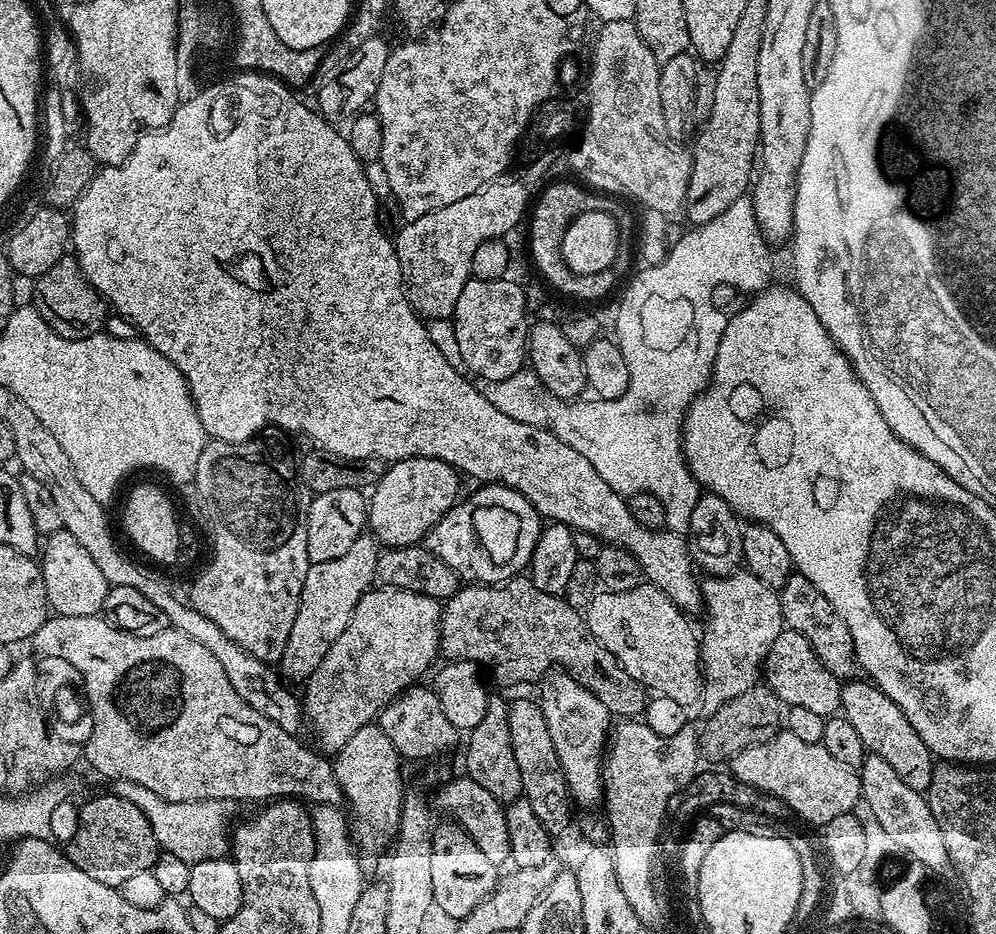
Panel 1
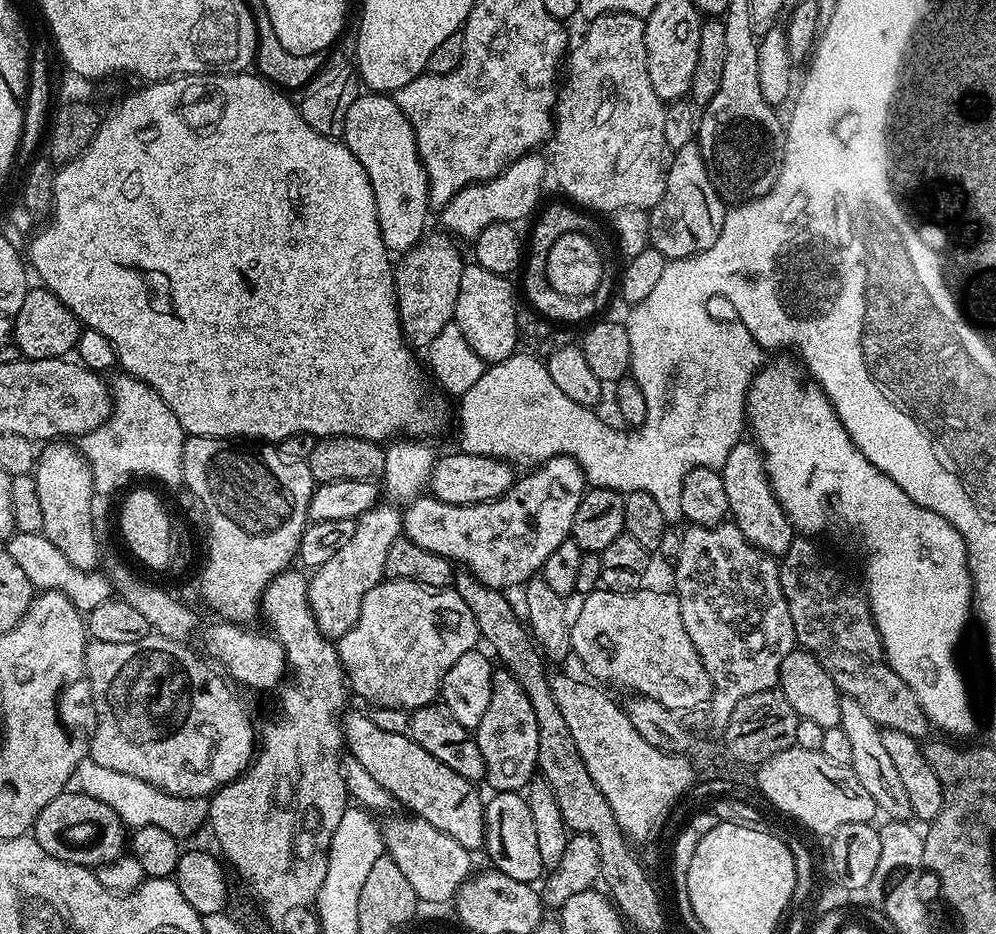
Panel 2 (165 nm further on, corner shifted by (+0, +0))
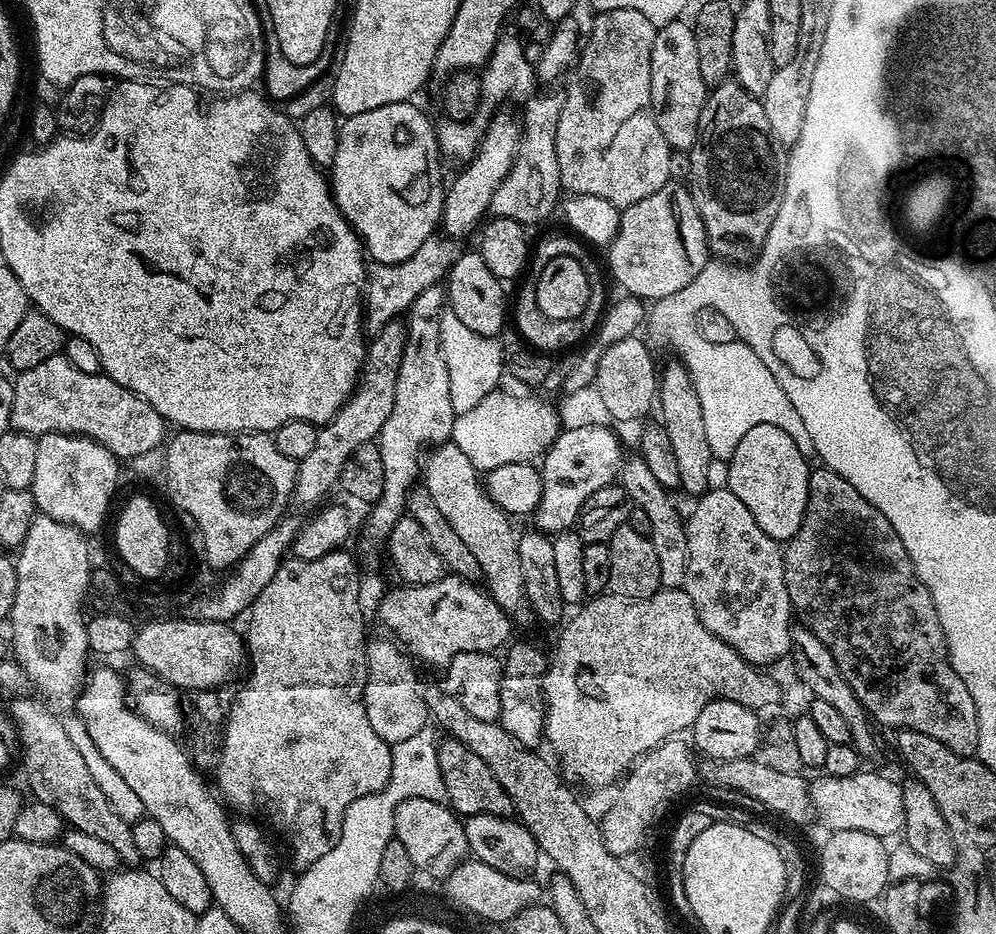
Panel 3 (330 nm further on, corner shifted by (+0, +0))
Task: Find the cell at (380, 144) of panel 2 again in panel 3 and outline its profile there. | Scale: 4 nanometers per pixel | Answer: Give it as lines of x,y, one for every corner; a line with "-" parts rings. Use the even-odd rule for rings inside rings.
403,100
390,102
390,106
377,106
375,110
365,110
363,114
347,117
340,125
338,151
330,169
332,196
338,210
356,231
364,251
375,263
397,264
406,262
426,238
437,231
444,214
444,193
446,176
440,173
442,157
436,124
416,102

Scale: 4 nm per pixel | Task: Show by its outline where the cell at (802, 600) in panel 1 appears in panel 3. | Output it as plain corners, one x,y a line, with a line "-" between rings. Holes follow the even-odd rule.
823,466
813,467
808,473
808,505
806,514
802,518
802,526
798,534
794,534
794,538
787,541
783,554
786,590
792,599
795,619
803,627
810,628
814,634
818,634
822,642
826,642
826,650
834,654
834,662
838,662
838,670
842,670
846,682
850,682
854,694
864,703
864,711
869,717
877,725
885,724
886,727
892,728
891,730
913,728
922,734
930,734
930,738
938,738
938,742
954,750
954,754
975,757
978,750
978,710
974,706
974,698
970,698
970,690
966,690
966,682
962,682
962,678
958,678
958,674
952,669
942,622
938,622
938,610
934,606
934,598
918,578
910,554
906,546
902,546
902,538
894,534
894,526
886,522
884,515
874,506
870,506
870,502
866,502
866,498
862,498
862,494
858,494
858,490
854,490
854,486
846,482
846,478
842,478
842,474

